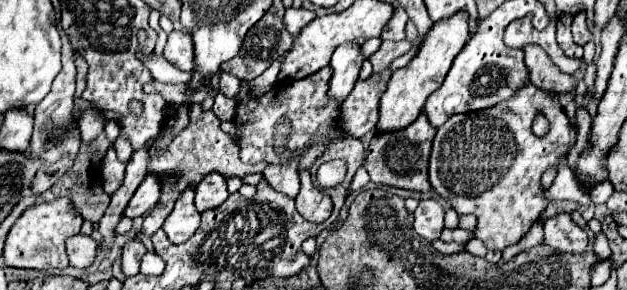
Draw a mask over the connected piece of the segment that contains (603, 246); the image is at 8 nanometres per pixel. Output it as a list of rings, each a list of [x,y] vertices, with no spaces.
[[[599,232],[593,244],[593,250],[601,261],[607,260],[611,256],[608,239],[603,232]]]

